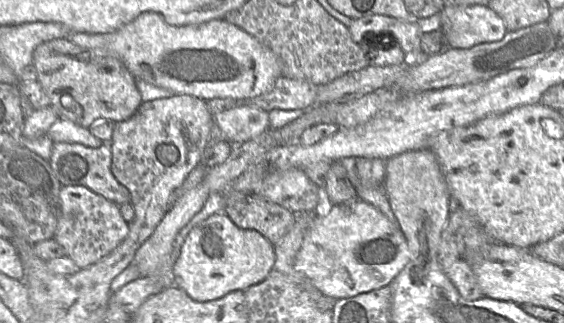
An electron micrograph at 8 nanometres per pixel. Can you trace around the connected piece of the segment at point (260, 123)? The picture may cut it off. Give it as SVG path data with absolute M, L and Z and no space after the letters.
M241 105L213 115L225 140L239 145L258 138L270 127L267 111L252 105Z

